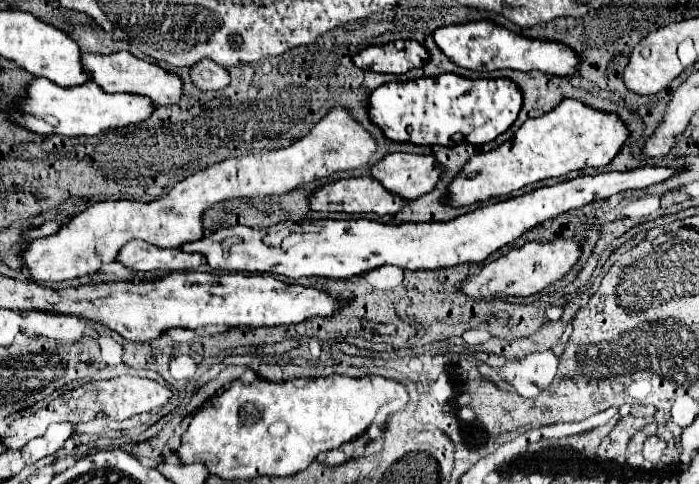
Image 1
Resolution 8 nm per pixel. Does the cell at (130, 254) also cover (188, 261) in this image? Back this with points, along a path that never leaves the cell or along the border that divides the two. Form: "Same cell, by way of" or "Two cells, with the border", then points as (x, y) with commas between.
Same cell, by way of (175, 263)

